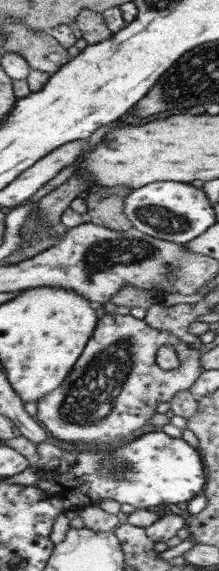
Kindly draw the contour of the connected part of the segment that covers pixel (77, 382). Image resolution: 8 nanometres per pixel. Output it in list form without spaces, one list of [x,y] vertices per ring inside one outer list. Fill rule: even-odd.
[[[104,313],[66,380],[56,390],[46,393],[45,397],[36,401],[37,414],[34,419],[46,430],[51,441],[62,447],[102,450],[110,446],[110,440],[116,440],[116,436],[130,436],[143,431],[146,421],[156,413],[159,402],[169,402],[178,392],[189,391],[203,371],[200,366],[201,353],[175,338],[173,334],[148,326],[143,319],[138,320],[131,315]],[[162,345],[172,345],[176,351],[179,365],[173,370],[162,370],[156,366],[155,354]]]

